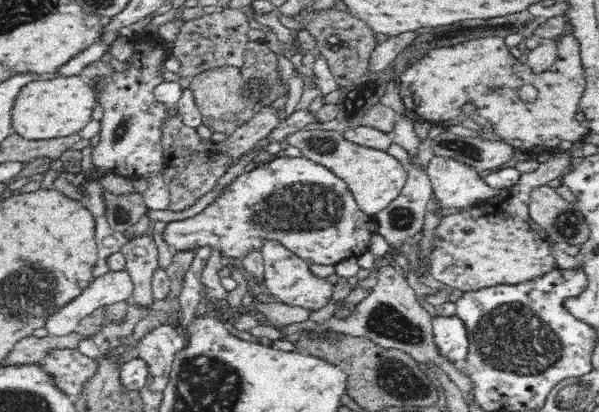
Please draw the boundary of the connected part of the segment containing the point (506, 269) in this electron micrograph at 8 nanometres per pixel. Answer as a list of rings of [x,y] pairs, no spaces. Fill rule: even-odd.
[[[558,153],[553,159],[542,163],[540,168],[530,174],[521,174],[520,182],[506,189],[504,194],[494,196],[474,206],[464,208],[463,212],[450,216],[442,223],[439,231],[438,243],[432,256],[432,275],[434,284],[448,285],[464,292],[476,292],[482,288],[498,285],[522,285],[536,283],[539,279],[550,275],[553,271],[560,271],[558,258],[554,256],[554,243],[549,235],[528,215],[528,201],[530,191],[540,185],[549,185],[559,182],[563,169],[573,161],[566,153]]]

